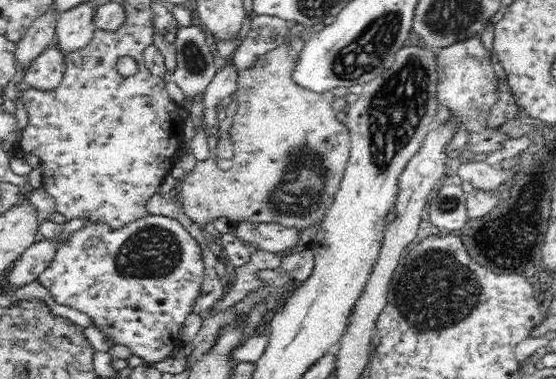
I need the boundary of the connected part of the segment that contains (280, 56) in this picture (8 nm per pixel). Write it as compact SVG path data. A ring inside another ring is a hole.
M282 42L278 47L267 51L261 55L252 67L239 71L237 79L237 88L234 97L238 102L236 115L234 115L234 123L229 130L229 134L233 140L233 161L231 169L226 171L218 168L219 159L208 158L205 161L197 161L194 169L183 177L178 183L175 193L179 200L179 205L183 208L184 213L190 217L194 223L198 223L200 227L204 227L207 223L212 222L219 217L227 217L231 222L239 223L256 223L256 224L280 224L286 227L296 227L305 229L312 224L321 225L323 217L326 215L327 209L332 205L333 198L336 197L336 191L340 189L341 178L344 177L344 169L348 163L349 150L351 142L349 141L350 133L346 125L338 121L336 112L331 106L331 97L316 93L315 90L301 86L294 78L296 67L296 56L288 51L288 44Z

